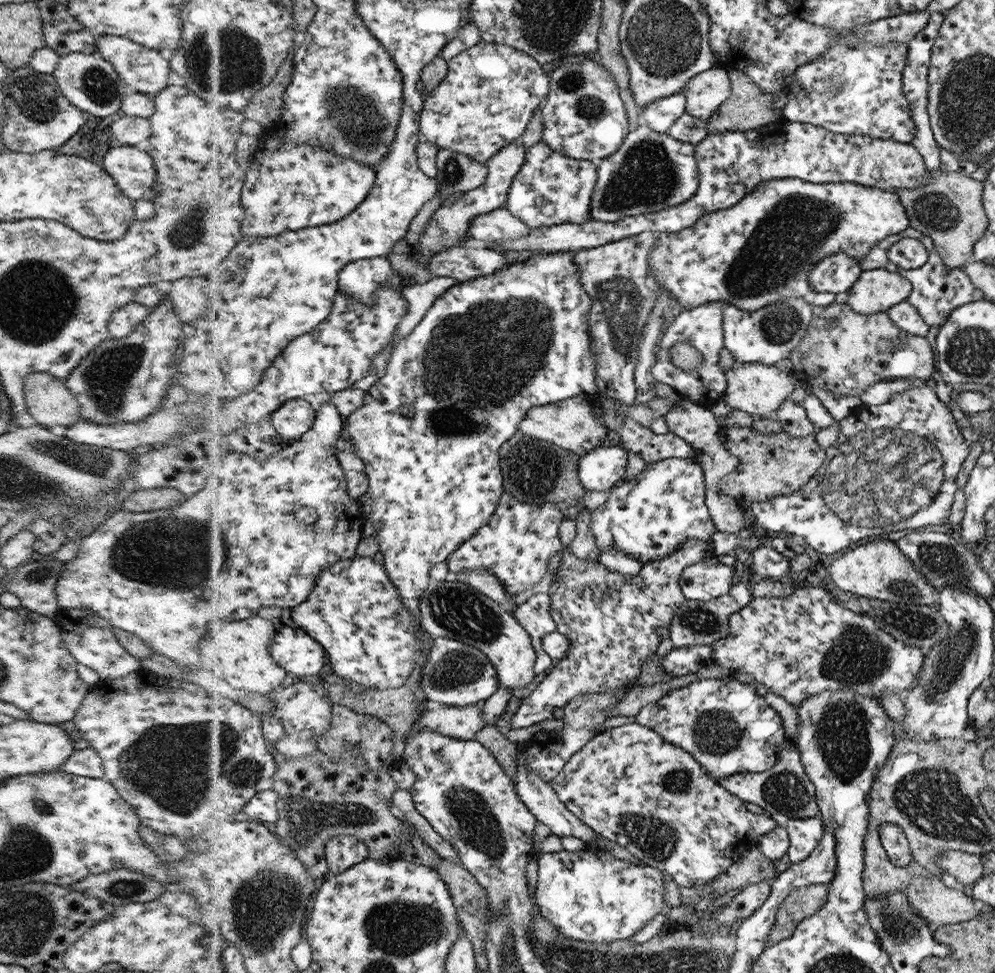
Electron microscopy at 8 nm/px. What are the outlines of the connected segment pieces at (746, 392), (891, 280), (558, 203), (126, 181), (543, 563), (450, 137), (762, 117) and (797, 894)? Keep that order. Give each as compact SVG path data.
M740 363L725 372L727 378L727 389L725 390L723 400L731 408L736 410L744 410L751 414L753 418L757 415L760 417L775 416L776 410L780 410L782 403L788 399L790 392L794 390L794 385L798 380L797 374L786 372L786 370L778 370L776 366L765 366L761 363Z
M884 268L864 270L861 276L857 278L853 289L848 291L849 296L846 304L857 311L858 314L870 315L886 313L886 310L892 309L897 305L901 305L902 302L905 302L912 292L912 283L905 275Z
M546 143L530 146L525 152L525 164L514 177L509 190L509 198L504 206L517 215L530 229L582 224L592 220L592 196L596 188L596 166L590 160L570 158L555 151Z
M117 143L104 155L102 166L134 202L155 197L156 169L147 150Z
M506 493L496 512L489 518L489 524L482 526L476 535L460 544L457 552L447 560L452 575L486 569L501 580L501 585L510 594L520 594L532 588L547 574L548 560L562 550L559 537L559 528L564 520L562 513L552 503L533 505L520 502L514 495Z
M480 41L449 61L450 72L436 91L426 95L421 129L423 140L435 142L441 149L457 150L485 163L526 130L532 112L548 97L552 88L544 68L529 54L508 45Z
M732 69L728 71L729 80L732 84L732 92L728 100L724 102L707 121L707 129L709 134L718 134L732 131L747 131L754 130L758 127L763 127L765 124L778 120L781 112L774 108L774 101L779 94L768 94L760 90L752 79L741 70Z
M809 884L792 891L778 906L776 922L769 932L769 940L778 943L790 938L795 925L816 915L827 902L828 887L823 884Z

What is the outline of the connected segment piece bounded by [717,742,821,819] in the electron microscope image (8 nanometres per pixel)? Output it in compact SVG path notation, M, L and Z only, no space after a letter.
M788 742L783 744L781 756L773 769L734 774L727 778L720 778L717 783L737 795L744 803L756 804L770 815L780 813L786 814L789 819L804 819L815 817L821 812L816 800L816 788L804 772L799 749Z

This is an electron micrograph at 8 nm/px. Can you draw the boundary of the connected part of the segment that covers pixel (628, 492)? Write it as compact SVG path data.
M665 458L647 464L634 479L626 483L622 479L609 493L604 505L591 511L593 521L589 527L596 537L599 550L616 547L640 559L642 564L648 564L648 562L656 562L658 559L668 557L684 541L708 541L717 531L709 507L706 505L704 469L695 461L695 458Z

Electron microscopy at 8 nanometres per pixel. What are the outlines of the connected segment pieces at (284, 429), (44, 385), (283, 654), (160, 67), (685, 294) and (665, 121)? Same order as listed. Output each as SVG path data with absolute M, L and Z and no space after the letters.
M300 397L282 405L272 414L271 419L278 433L291 443L302 440L313 430L317 416L316 408Z
M30 373L23 384L27 412L42 428L70 427L80 421L80 405L64 381L50 373Z
M282 627L273 640L273 655L287 671L301 676L320 674L328 662L329 653L303 628Z
M104 35L97 40L98 54L102 55L106 62L109 62L119 77L129 87L142 94L155 96L165 90L168 86L168 74L170 74L169 61L162 57L158 49L151 49L132 42L128 37L116 35Z
M776 178L763 182L749 192L740 202L727 209L717 210L710 214L705 214L704 217L699 218L696 224L679 230L678 232L661 232L657 233L655 241L653 242L653 248L649 252L649 277L653 277L653 280L657 282L660 287L664 287L666 291L670 292L672 299L676 299L682 309L690 310L698 306L704 305L710 302L719 302L726 305L732 305L742 308L742 310L758 310L764 309L764 306L773 305L779 301L786 299L792 299L794 297L805 298L812 297L816 294L813 287L809 283L810 271L826 257L832 256L838 252L845 251L846 254L852 255L858 261L864 260L868 256L870 250L874 246L878 245L880 241L884 241L885 238L903 232L910 226L910 219L906 215L906 211L898 195L894 191L885 191L880 188L872 186L862 186L856 182L836 182L818 184L813 182L806 182L798 178Z
M682 92L674 93L672 96L643 106L640 109L640 120L642 124L648 125L652 130L668 133L678 118L687 112L686 104L687 99Z

